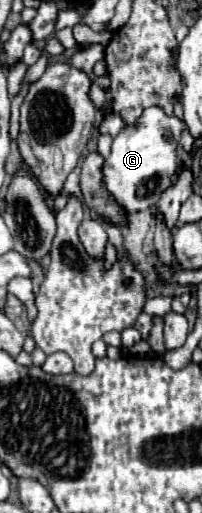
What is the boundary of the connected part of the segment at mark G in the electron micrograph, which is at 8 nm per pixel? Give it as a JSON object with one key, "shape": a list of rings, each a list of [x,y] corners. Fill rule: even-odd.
{"shape":[[[148,107],[142,113],[142,125],[128,125],[114,137],[112,153],[102,167],[102,183],[126,213],[138,213],[156,205],[160,195],[172,185],[178,171],[176,147],[184,127],[176,117],[164,115],[160,107]],[[166,129],[170,131],[170,139],[164,139]]]}

